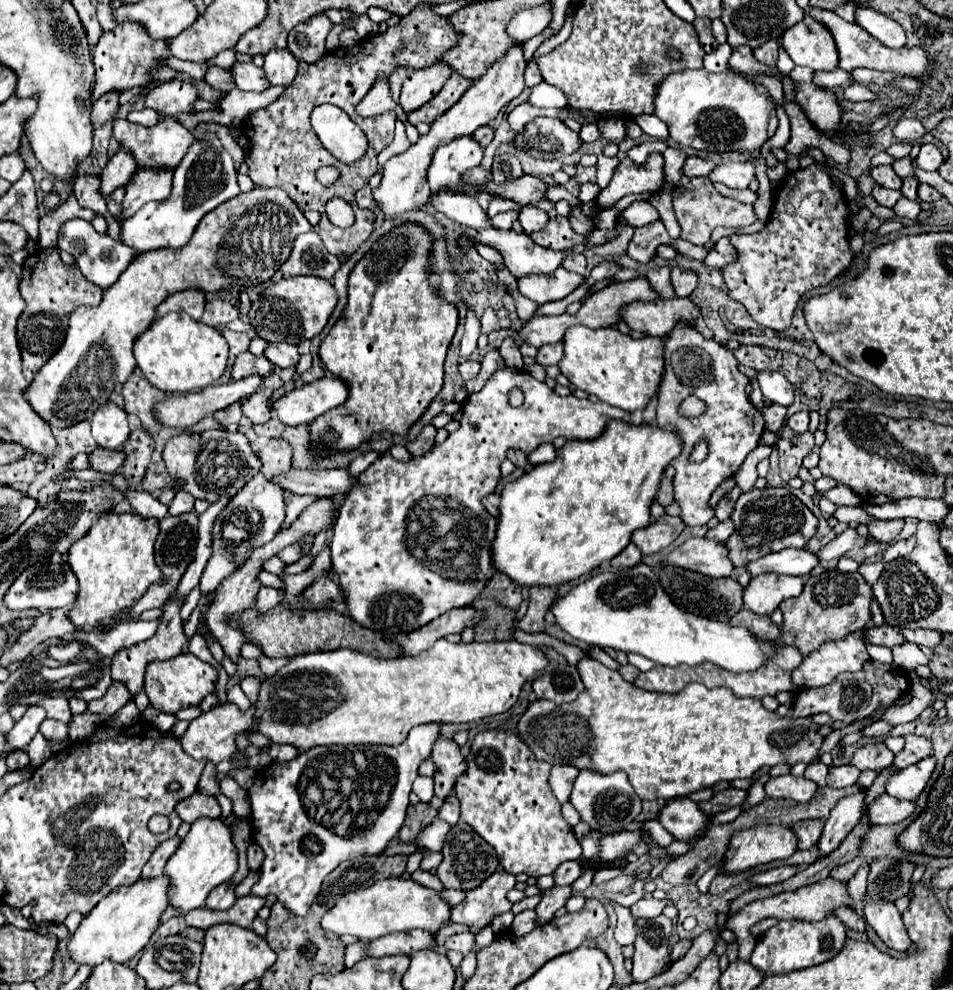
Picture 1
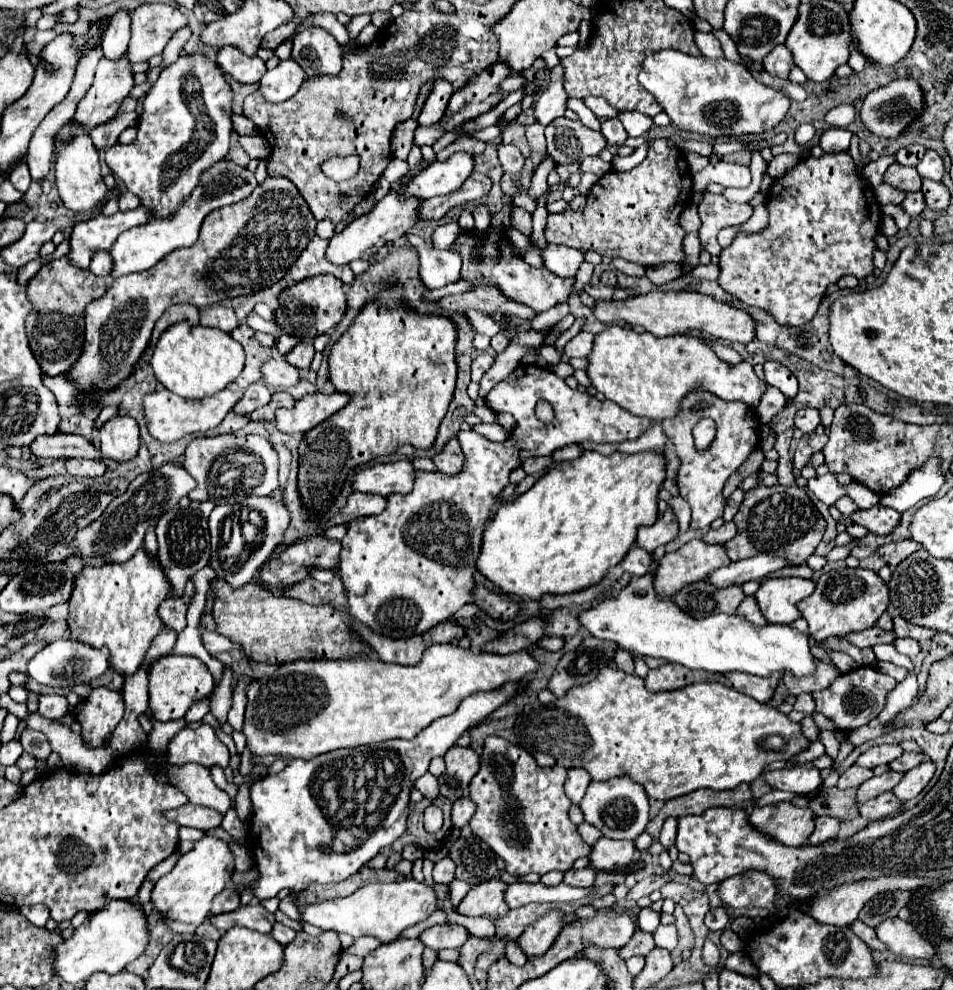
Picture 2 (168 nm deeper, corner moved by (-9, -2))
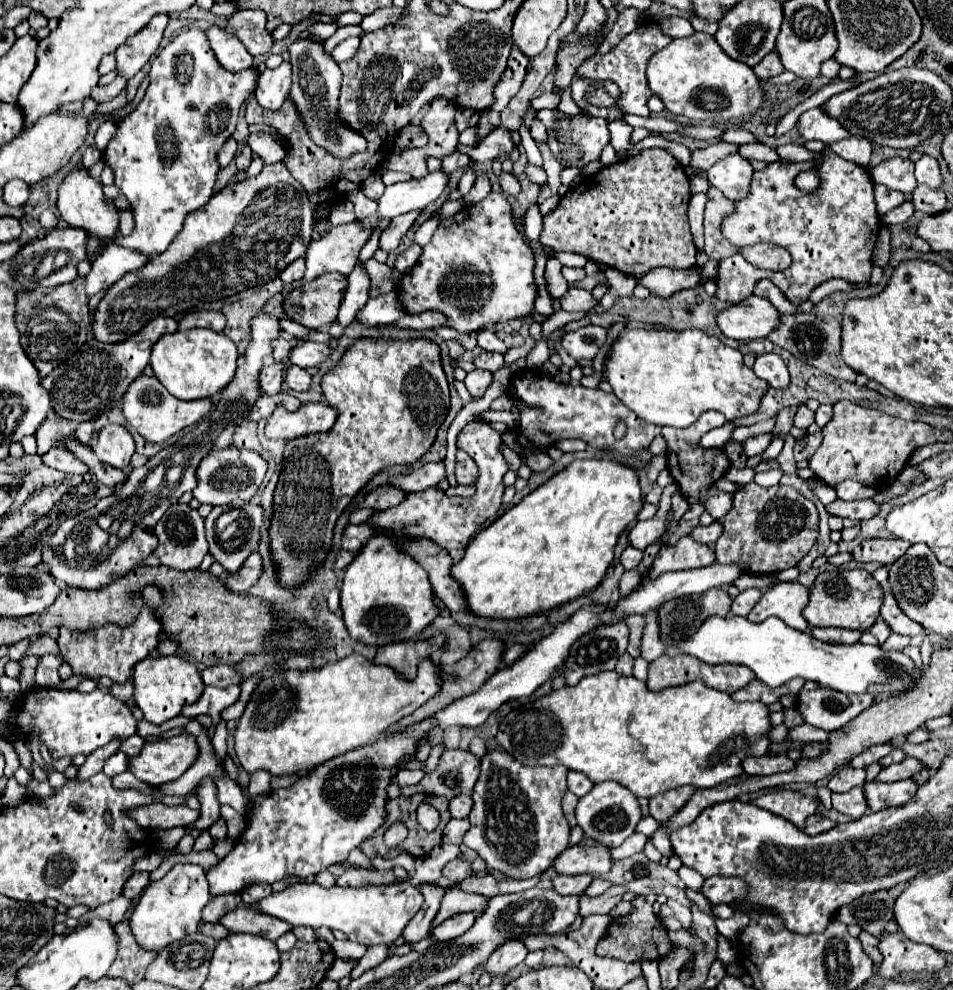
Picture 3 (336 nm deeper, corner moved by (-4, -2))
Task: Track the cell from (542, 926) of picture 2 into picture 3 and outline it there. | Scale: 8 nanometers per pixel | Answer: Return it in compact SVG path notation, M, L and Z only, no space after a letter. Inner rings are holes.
M509 940L505 944L501 944L487 960L485 970L489 974L505 974L509 968L521 964L525 960L525 956L529 954L527 946L521 940Z

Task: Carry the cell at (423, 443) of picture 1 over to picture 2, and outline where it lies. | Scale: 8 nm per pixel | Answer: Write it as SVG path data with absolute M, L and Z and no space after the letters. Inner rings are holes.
M452 438L452 440L444 446L442 454L436 454L432 460L434 460L436 468L438 468L440 472L444 472L444 474L454 476L454 474L462 472L464 454L462 454L462 448L458 446L458 440L456 440L456 438Z

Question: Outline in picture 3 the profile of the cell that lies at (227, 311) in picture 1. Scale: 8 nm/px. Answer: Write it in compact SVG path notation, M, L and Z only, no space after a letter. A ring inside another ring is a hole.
M195 309L185 314L179 320L179 330L189 330L189 328L211 328L215 332L223 332L225 328L225 314L220 311Z

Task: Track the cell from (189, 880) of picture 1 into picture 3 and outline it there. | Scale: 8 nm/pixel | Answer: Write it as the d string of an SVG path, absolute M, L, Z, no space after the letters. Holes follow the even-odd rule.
M177 864L161 880L151 882L133 910L131 930L141 946L147 950L161 950L163 946L183 940L185 936L197 932L201 922L201 910L209 902L209 882L207 872L195 864Z

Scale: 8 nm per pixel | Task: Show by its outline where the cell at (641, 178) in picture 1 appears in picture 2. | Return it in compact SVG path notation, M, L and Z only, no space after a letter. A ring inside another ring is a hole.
M652 140L648 156L640 166L628 172L610 170L592 186L590 194L596 196L586 196L584 210L568 208L562 214L548 214L548 244L562 244L580 252L594 250L602 256L624 258L644 268L684 262L682 242L686 232L680 226L680 214L692 202L692 174L684 152L666 140Z

